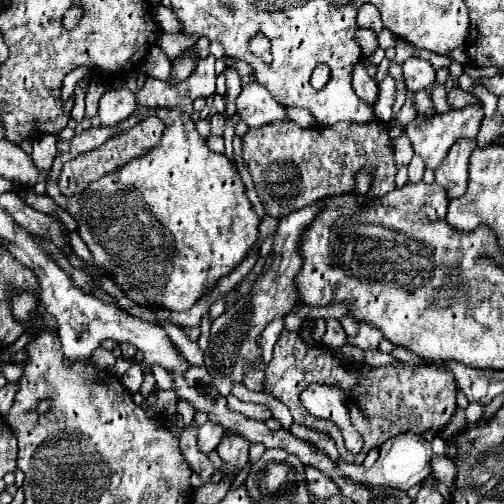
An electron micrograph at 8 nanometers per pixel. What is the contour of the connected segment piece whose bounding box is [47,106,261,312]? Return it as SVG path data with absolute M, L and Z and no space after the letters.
M139 106L127 120L113 128L115 132L129 130L135 118L143 114L155 114L165 122L165 132L161 144L151 150L141 160L131 160L123 168L105 178L93 182L87 190L77 196L63 196L59 192L59 174L65 162L77 158L82 152L91 151L109 140L109 128L89 128L71 140L57 142L57 156L51 166L47 180L47 196L55 204L67 210L79 228L79 236L93 254L95 264L109 274L109 278L123 290L123 294L139 306L157 306L155 296L169 296L171 310L185 312L201 296L205 296L223 276L233 272L257 246L259 246L259 216L247 198L245 184L235 168L235 164L225 156L211 152L205 146L205 138L197 134L193 120L185 112L173 112L169 108L145 108Z

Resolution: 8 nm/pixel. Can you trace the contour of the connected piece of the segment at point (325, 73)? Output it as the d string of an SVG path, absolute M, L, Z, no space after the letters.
M319 64L315 70L313 70L313 76L311 76L311 84L313 88L323 88L329 80L329 66L325 64Z

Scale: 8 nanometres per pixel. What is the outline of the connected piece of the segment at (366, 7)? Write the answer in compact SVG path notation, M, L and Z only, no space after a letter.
M363 4L363 6L359 8L357 24L361 24L361 28L371 28L371 30L375 30L375 32L385 30L383 20L381 20L381 14L379 14L379 10L377 10L373 4Z

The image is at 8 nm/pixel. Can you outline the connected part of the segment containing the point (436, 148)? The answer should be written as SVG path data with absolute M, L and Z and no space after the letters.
M465 106L437 116L429 124L409 124L407 138L417 156L425 162L425 168L435 170L447 156L449 148L459 138L475 138L483 120L481 106Z

